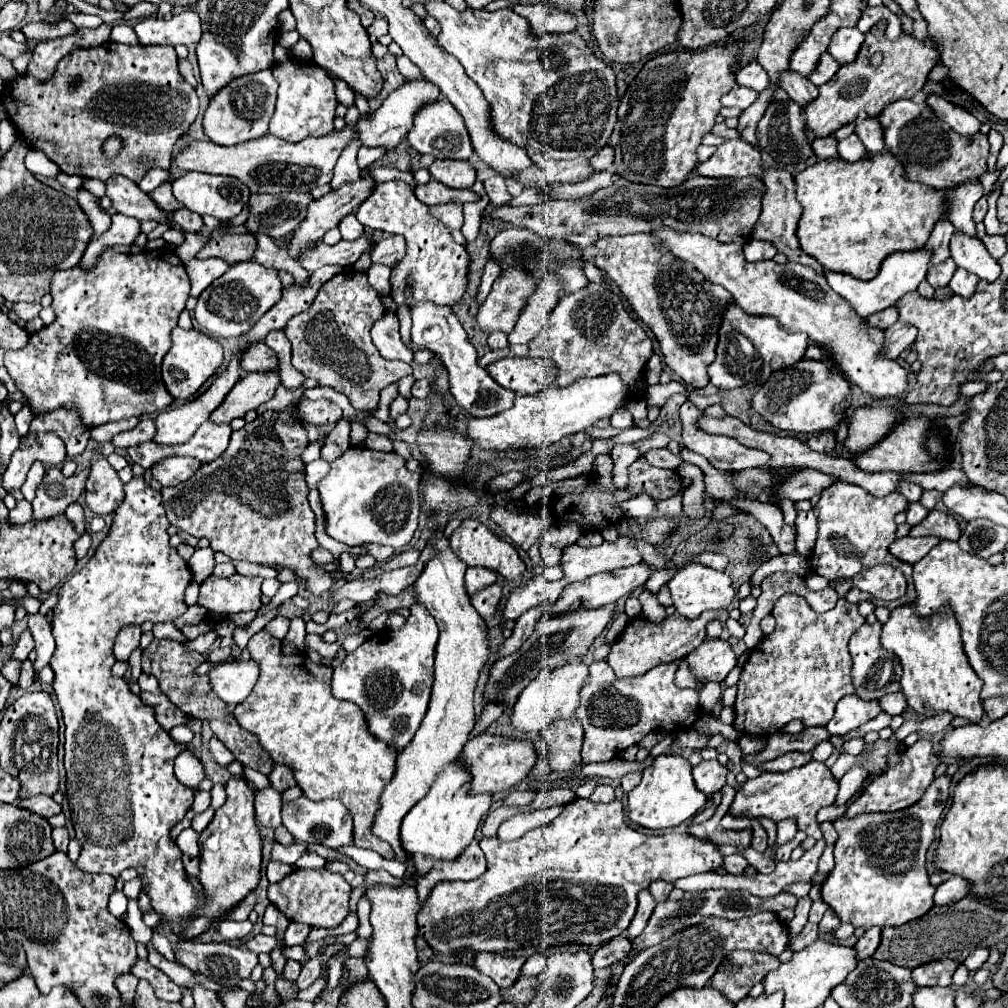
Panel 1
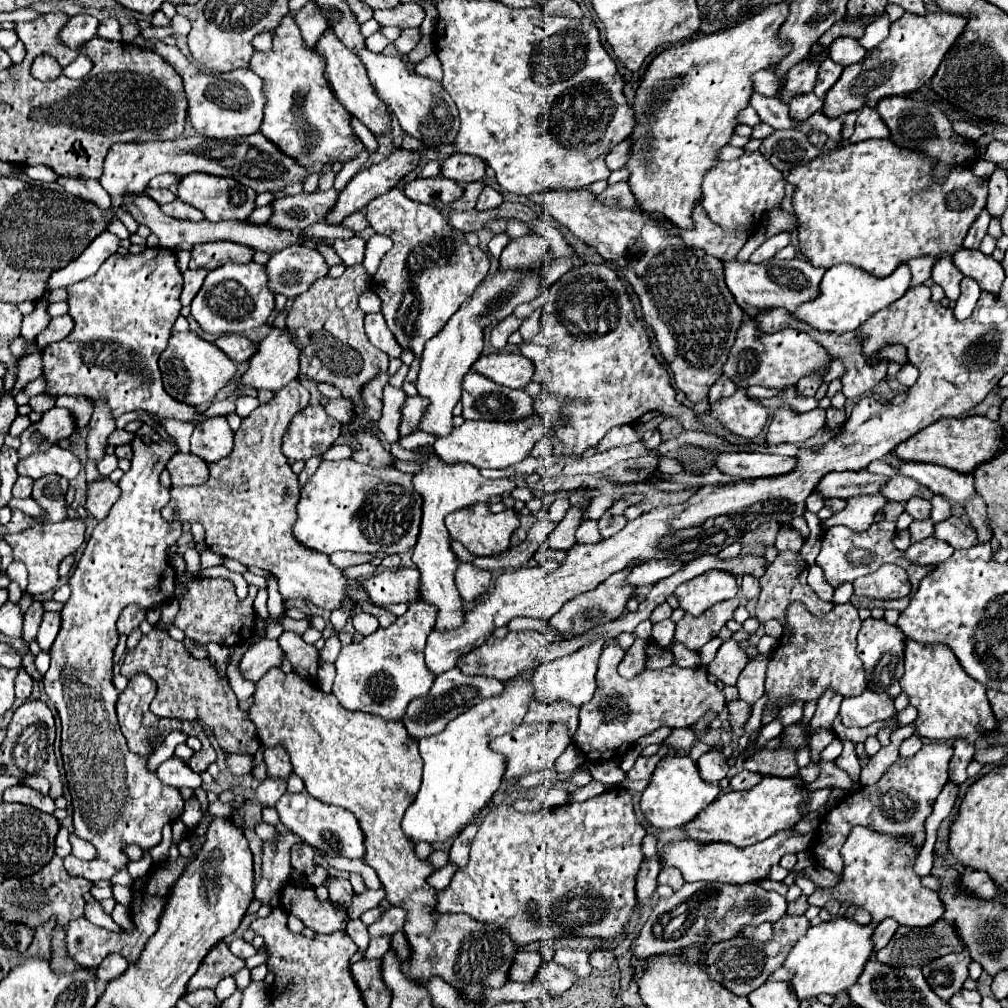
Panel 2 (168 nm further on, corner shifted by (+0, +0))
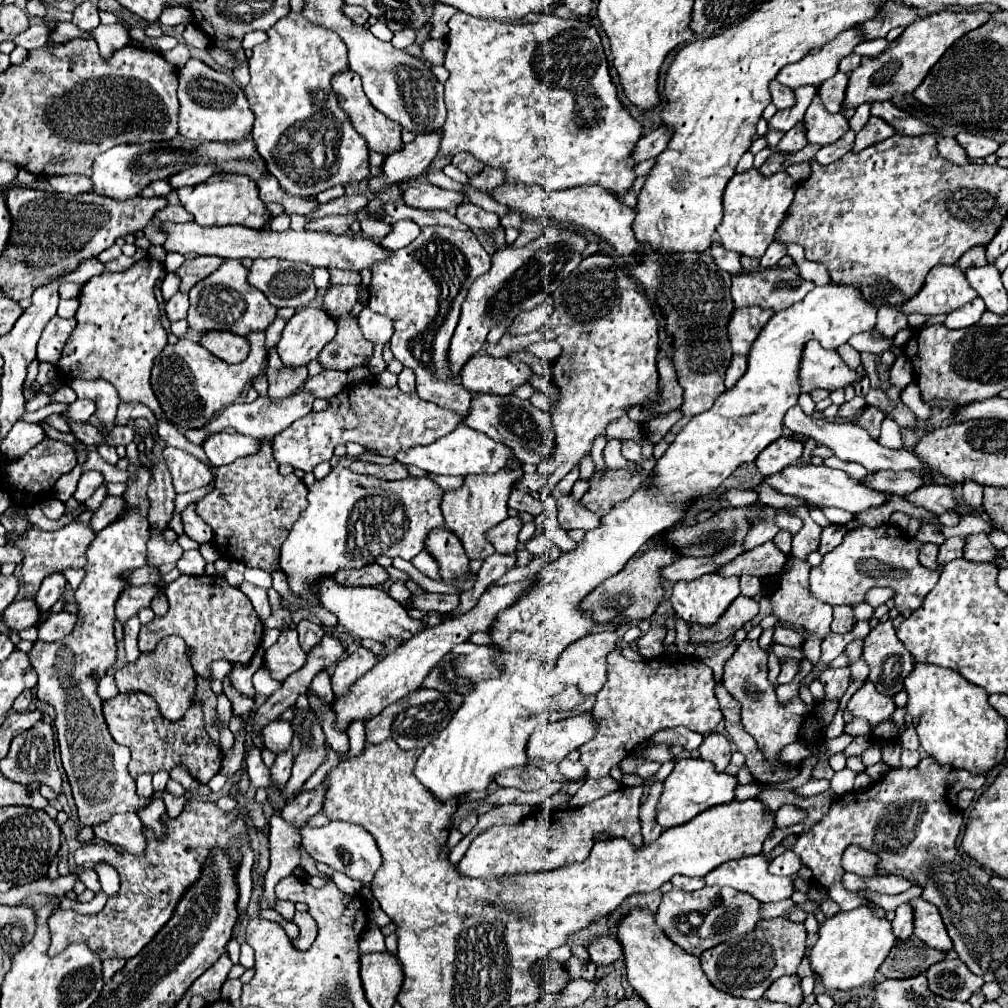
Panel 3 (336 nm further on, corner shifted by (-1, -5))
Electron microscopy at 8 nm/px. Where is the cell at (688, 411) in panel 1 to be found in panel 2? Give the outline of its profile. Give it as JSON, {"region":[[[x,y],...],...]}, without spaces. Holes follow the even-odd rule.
{"region":[[[723,453],[717,457],[717,469],[727,475],[739,475],[743,479],[779,477],[791,473],[797,465],[795,457],[767,455],[767,453]]]}

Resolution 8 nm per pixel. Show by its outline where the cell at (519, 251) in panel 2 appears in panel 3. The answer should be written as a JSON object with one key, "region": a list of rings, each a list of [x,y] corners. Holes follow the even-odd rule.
{"region":[[[524,220],[524,222],[522,222],[522,228],[520,228],[520,236],[516,238],[516,242],[514,242],[512,246],[514,246],[514,248],[526,246],[528,242],[536,240],[536,236],[540,236],[540,234],[542,234],[542,228],[540,228],[540,224],[536,224],[536,222],[530,222],[530,220]]]}

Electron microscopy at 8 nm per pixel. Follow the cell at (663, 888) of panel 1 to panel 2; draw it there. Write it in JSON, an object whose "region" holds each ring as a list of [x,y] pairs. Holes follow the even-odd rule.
{"region":[[[665,867],[665,869],[661,869],[657,883],[659,883],[659,885],[671,885],[673,889],[679,889],[679,887],[683,887],[685,879],[683,879],[683,875],[679,873],[679,869],[675,869],[675,867]]]}

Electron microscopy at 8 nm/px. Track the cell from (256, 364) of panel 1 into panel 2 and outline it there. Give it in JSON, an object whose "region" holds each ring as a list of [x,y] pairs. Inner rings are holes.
{"region":[[[223,335],[219,339],[215,339],[215,345],[235,363],[243,363],[249,361],[255,353],[255,343],[245,337],[245,335]]]}

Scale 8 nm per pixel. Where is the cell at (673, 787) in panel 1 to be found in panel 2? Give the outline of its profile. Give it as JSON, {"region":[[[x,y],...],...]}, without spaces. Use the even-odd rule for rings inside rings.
{"region":[[[671,755],[657,763],[657,769],[651,777],[649,787],[643,791],[641,797],[641,811],[647,821],[657,829],[671,829],[689,823],[705,805],[721,795],[719,783],[703,781],[697,763],[687,755]]]}

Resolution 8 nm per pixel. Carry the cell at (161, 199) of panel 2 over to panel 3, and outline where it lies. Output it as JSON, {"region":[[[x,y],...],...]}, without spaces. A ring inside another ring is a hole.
{"region":[[[158,180],[158,182],[152,182],[150,186],[146,186],[144,190],[142,190],[142,196],[146,196],[146,198],[152,198],[152,196],[168,196],[168,192],[170,192],[170,186],[168,186],[168,182],[166,180]]]}

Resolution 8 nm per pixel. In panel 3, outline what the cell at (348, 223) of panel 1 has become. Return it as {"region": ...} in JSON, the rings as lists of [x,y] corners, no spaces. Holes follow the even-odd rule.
{"region":[[[364,220],[360,226],[362,226],[364,236],[368,236],[370,240],[380,240],[390,232],[390,226],[384,222],[378,222],[378,220]]]}

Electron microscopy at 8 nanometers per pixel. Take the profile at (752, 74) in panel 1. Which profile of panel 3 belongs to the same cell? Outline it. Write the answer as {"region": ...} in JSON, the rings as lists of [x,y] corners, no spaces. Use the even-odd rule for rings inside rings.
{"region":[[[772,80],[772,86],[770,86],[770,94],[772,94],[772,104],[782,110],[782,108],[790,108],[794,104],[794,96],[792,96],[792,90],[788,90],[786,86],[780,86],[780,82]]]}

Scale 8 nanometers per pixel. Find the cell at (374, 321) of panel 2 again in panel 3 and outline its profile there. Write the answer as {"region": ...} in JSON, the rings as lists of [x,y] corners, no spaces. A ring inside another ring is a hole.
{"region":[[[364,308],[358,316],[358,322],[366,340],[372,344],[388,344],[388,338],[392,336],[392,322],[388,316]]]}

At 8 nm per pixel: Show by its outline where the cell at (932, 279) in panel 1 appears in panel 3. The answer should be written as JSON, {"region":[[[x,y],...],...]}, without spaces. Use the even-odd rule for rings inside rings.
{"region":[[[934,266],[920,292],[904,304],[904,312],[920,314],[950,314],[952,310],[968,304],[978,294],[966,282],[958,266]]]}

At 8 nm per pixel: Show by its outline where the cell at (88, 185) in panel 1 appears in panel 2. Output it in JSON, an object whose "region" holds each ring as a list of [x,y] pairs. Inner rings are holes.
{"region":[[[253,133],[237,139],[211,139],[203,135],[179,137],[173,141],[145,141],[145,143],[115,143],[103,163],[103,175],[99,183],[103,189],[115,199],[127,193],[143,193],[149,179],[161,173],[175,173],[179,177],[195,171],[177,171],[177,169],[201,169],[209,175],[233,177],[235,181],[251,187],[255,193],[277,193],[289,185],[303,183],[303,169],[291,161],[291,157],[283,157],[271,141],[267,141],[261,133]]]}

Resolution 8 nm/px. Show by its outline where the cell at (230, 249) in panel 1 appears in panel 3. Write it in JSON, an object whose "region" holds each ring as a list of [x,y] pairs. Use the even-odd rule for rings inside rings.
{"region":[[[198,256],[194,260],[186,260],[176,272],[182,278],[180,290],[190,290],[196,282],[200,282],[202,278],[206,278],[208,274],[216,272],[220,268],[220,264],[224,262],[224,258],[216,258],[216,256]]]}

